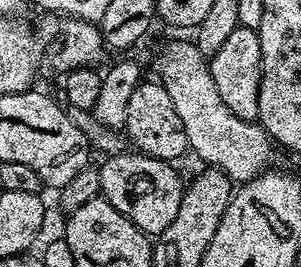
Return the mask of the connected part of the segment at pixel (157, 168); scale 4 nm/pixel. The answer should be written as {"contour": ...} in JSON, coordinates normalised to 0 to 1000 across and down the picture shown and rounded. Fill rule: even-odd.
{"contour":[[[465,573],[415,577],[365,577],[346,599],[352,610],[332,614],[336,730],[485,880],[535,880],[542,858],[581,828],[581,798],[595,798],[608,670],[601,685],[601,655],[571,607]]]}

